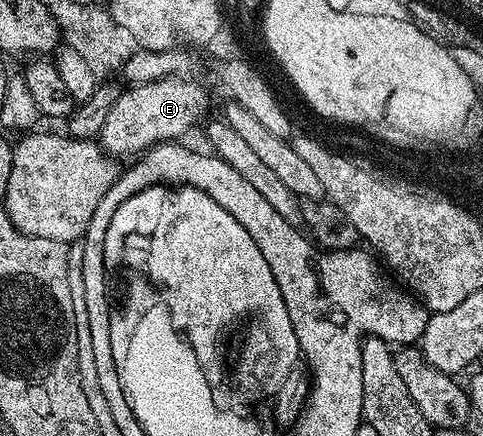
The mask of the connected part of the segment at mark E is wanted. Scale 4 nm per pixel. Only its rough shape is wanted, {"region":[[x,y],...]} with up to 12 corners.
{"region":[[190,76],[123,89],[102,149],[133,155],[207,117]]}

